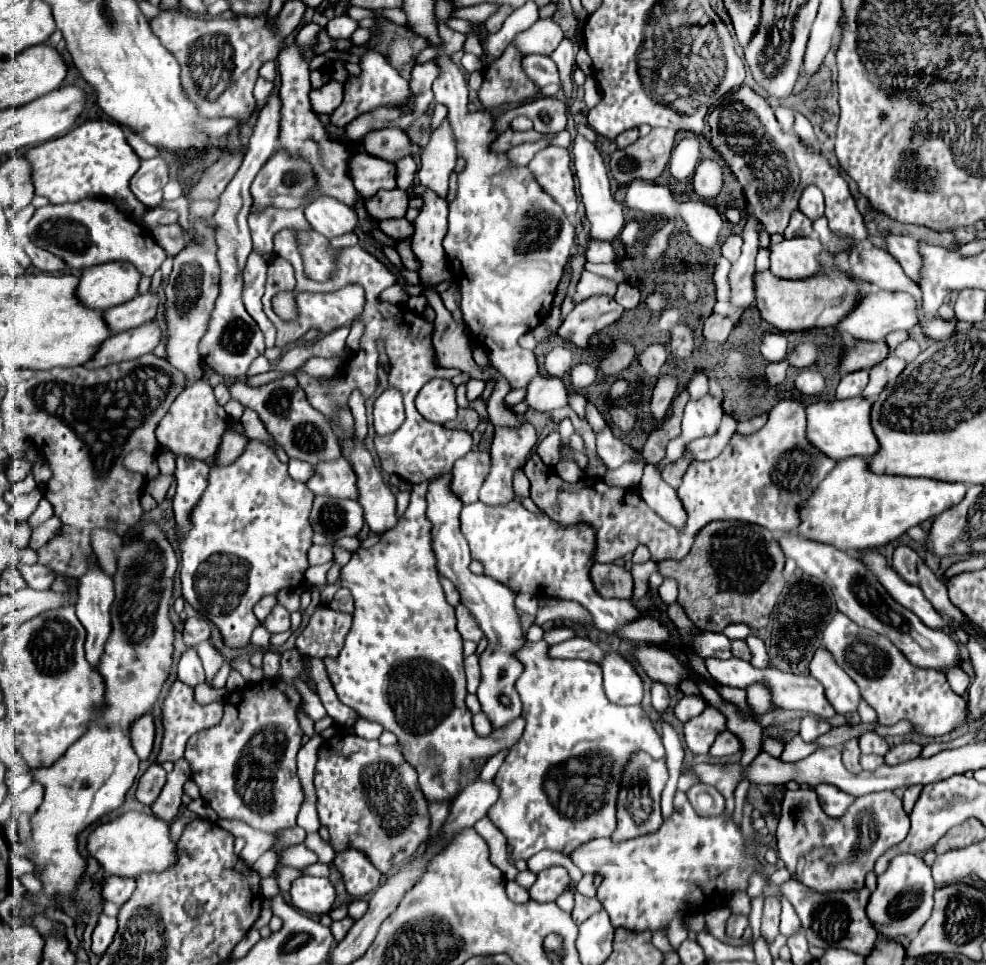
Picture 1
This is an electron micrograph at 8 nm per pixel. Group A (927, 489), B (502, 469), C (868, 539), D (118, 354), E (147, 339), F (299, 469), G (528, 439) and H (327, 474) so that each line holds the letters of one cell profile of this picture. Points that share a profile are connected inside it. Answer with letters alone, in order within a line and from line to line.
A C
B G
D E
F
H

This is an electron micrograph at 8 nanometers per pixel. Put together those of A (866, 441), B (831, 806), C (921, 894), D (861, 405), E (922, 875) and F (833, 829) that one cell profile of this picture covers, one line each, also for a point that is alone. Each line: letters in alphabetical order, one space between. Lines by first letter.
A D
B
C E
F

